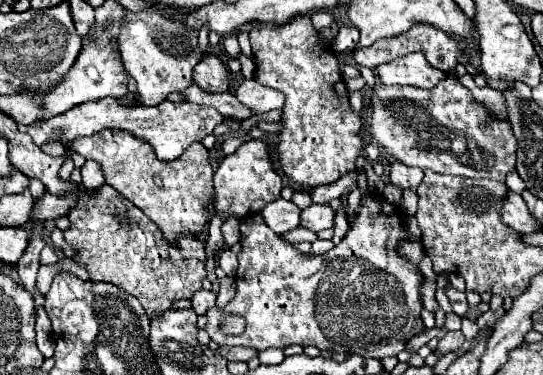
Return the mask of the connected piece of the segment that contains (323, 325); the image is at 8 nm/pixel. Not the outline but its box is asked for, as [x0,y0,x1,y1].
[207,193,425,359]

